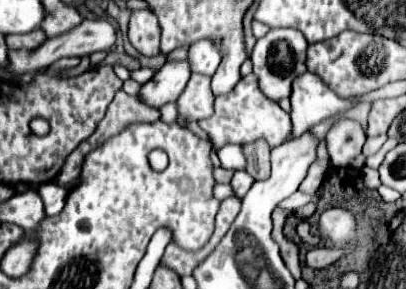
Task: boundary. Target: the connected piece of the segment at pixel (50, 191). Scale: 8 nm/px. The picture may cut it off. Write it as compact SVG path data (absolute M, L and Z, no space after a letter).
M44 183L40 185L38 193L42 195L44 199L44 207L46 207L46 215L52 217L52 215L58 215L64 207L64 201L66 201L66 195L68 191L56 183Z

